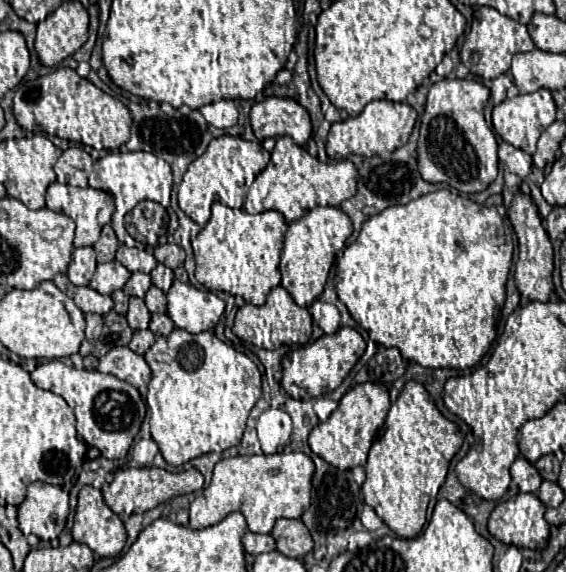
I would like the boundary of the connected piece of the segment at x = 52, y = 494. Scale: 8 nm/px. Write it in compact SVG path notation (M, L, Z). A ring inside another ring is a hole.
M34 482L28 486L26 500L18 506L18 526L24 536L36 534L40 540L56 542L66 526L68 514L70 506L66 490Z

